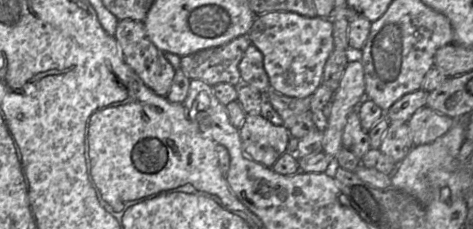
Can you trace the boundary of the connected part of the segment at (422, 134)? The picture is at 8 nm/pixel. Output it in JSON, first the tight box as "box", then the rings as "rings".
{"box":[407,106,455,146],"rings":[[[426,106],[416,111],[407,122],[414,146],[435,141],[446,134],[454,123],[455,119]]]}

